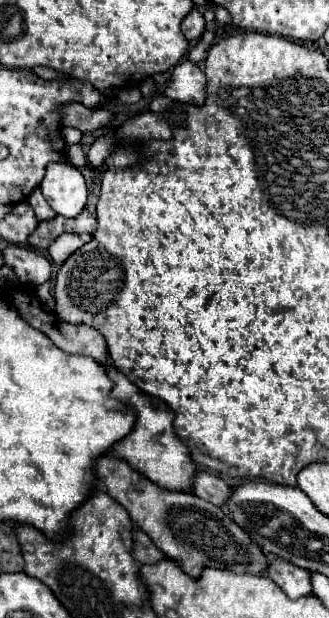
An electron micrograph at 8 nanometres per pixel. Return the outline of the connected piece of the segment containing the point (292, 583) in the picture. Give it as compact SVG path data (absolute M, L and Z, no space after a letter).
M272 560L268 578L274 580L286 592L288 598L300 598L300 596L312 594L310 572L294 566L286 560Z

